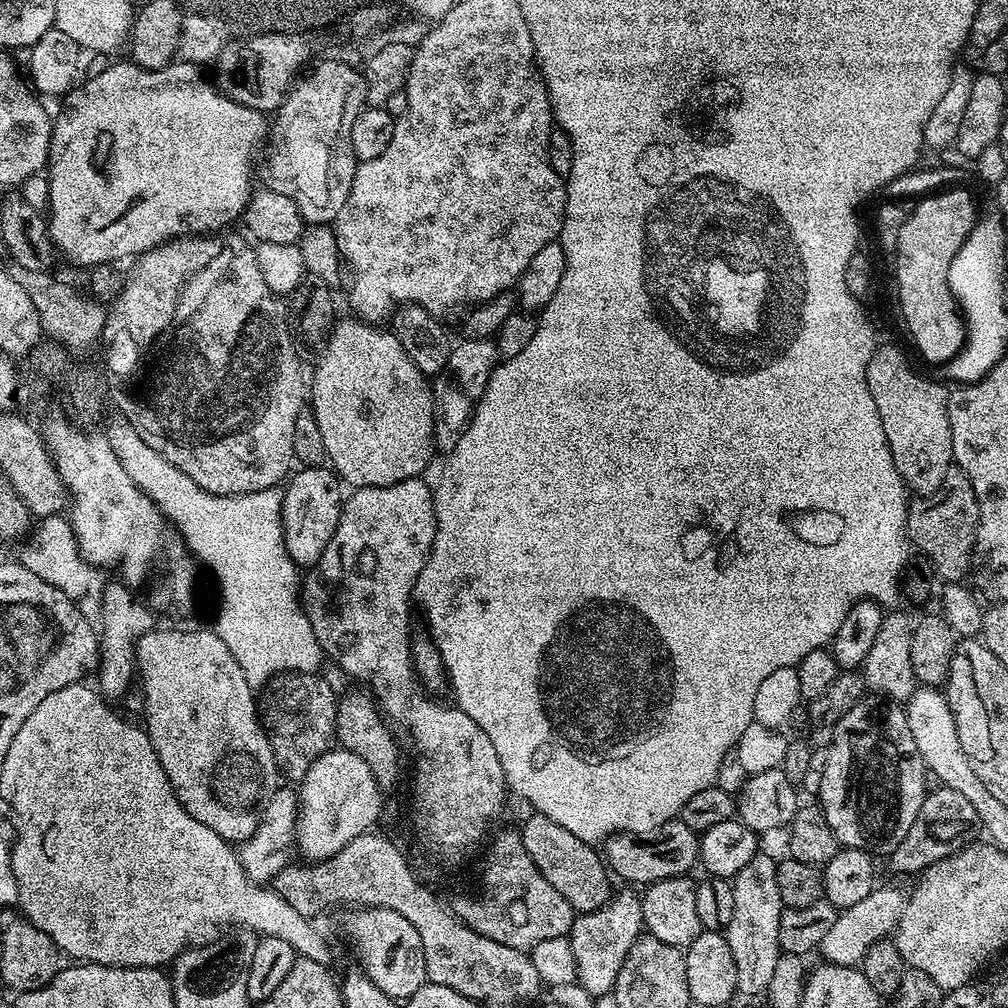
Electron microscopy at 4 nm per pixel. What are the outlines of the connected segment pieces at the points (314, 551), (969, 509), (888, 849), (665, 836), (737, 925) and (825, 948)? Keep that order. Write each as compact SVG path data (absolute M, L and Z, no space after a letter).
M304 466L299 470L301 472L296 477L293 475L287 481L288 488L283 489L280 517L284 527L284 545L290 558L298 566L311 566L322 558L322 550L326 550L330 538L334 538L334 530L340 521L342 484L328 466Z
M953 466L946 470L946 478L942 478L942 486L934 494L916 498L908 506L908 538L914 545L915 551L921 556L927 556L933 564L937 577L944 582L960 582L963 576L969 575L974 564L974 549L976 532L980 529L980 511L978 498L974 494L974 486L970 486L970 478L960 468Z
M863 698L849 712L843 713L838 719L840 721L837 722L836 729L832 732L832 741L827 741L826 770L822 770L822 786L818 793L818 806L826 814L826 822L830 822L830 830L834 830L837 840L840 841L843 847L866 850L871 852L873 857L884 858L896 849L898 842L902 842L902 838L906 838L906 833L909 832L910 826L914 826L914 818L918 818L918 810L922 806L926 795L926 787L924 788L926 769L922 758L918 754L918 746L914 746L914 734L910 734L907 711L899 703L887 698L871 699Z
M678 818L668 820L658 829L658 837L660 841L657 844L643 844L643 839L637 838L627 832L618 832L615 836L608 837L602 844L602 856L606 861L607 867L610 869L613 877L621 876L624 880L629 880L629 885L632 886L647 886L658 882L662 878L674 878L675 876L689 875L693 870L692 867L697 867L700 858L700 836L690 830L690 826L686 826L686 822L682 822Z
M757 854L731 881L734 890L734 918L726 929L730 954L734 954L734 966L738 970L736 991L742 997L767 993L770 978L774 978L774 966L782 955L782 921L786 909L782 894L778 894L777 861L765 854Z
M878 886L862 902L837 911L834 926L830 926L826 938L822 938L818 952L830 964L841 964L847 968L859 965L870 946L879 940L891 937L897 929L897 924L903 916L906 892L900 888L884 888Z

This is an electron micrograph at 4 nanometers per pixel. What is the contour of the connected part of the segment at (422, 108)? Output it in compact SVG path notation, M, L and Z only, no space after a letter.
M514 8L514 24L510 24L510 28L506 28L504 32L494 32L490 28L490 24L486 26L478 26L478 22L454 22L454 30L448 30L446 26L440 30L442 34L438 34L442 42L438 42L438 50L434 50L434 58L432 58L432 84L430 88L426 86L418 86L418 88L412 88L412 90L403 90L406 94L406 114L396 117L396 125L394 126L394 138L390 138L390 146L386 146L386 151L382 154L378 154L378 158L373 160L361 160L355 166L356 173L350 176L352 185L350 186L350 194L346 198L346 206L342 206L342 210L337 214L334 221L334 231L336 233L336 245L340 251L343 263L352 271L352 285L348 288L348 304L353 308L355 315L359 319L374 325L379 325L380 320L388 313L393 311L394 305L403 306L405 304L417 304L422 306L428 312L431 312L433 316L437 318L444 318L451 308L456 308L459 304L470 304L469 306L481 305L485 302L489 302L496 296L503 292L509 291L519 281L520 275L526 270L526 266L530 266L530 262L534 258L534 254L538 254L542 250L542 246L553 243L560 235L560 227L564 221L564 211L566 210L566 202L568 201L568 190L566 187L565 177L554 174L554 170L550 170L550 162L548 161L548 143L550 142L550 134L554 127L554 121L552 119L552 103L548 97L548 88L545 86L544 81L540 78L540 73L536 66L536 51L534 50L534 42L530 38L530 30L526 26L526 18L522 18L522 14L518 14L518 20L516 20L516 8Z

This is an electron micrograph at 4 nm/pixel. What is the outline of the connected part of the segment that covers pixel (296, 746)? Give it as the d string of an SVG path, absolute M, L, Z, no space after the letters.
M279 672L259 689L260 724L276 755L277 773L288 779L285 781L303 780L313 762L333 747L337 703L338 692L316 672Z

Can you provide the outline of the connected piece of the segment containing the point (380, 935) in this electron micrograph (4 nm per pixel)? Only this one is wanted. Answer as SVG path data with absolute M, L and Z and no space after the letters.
M357 907L344 920L344 928L349 932L348 940L352 943L352 952L356 955L359 971L382 990L392 1000L406 1002L427 981L424 955L422 954L422 938L418 938L418 930L402 918L394 910L385 908Z

